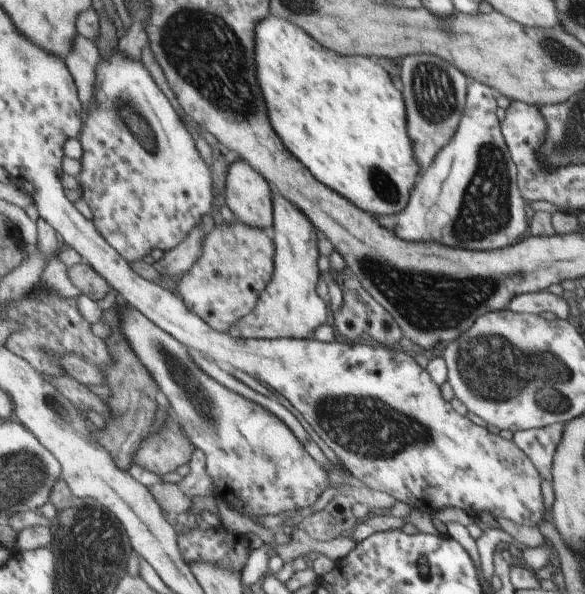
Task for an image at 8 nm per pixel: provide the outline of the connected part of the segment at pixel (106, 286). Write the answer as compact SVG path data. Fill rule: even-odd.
M86 260L68 268L68 274L73 285L93 301L105 300L113 288L109 280Z

